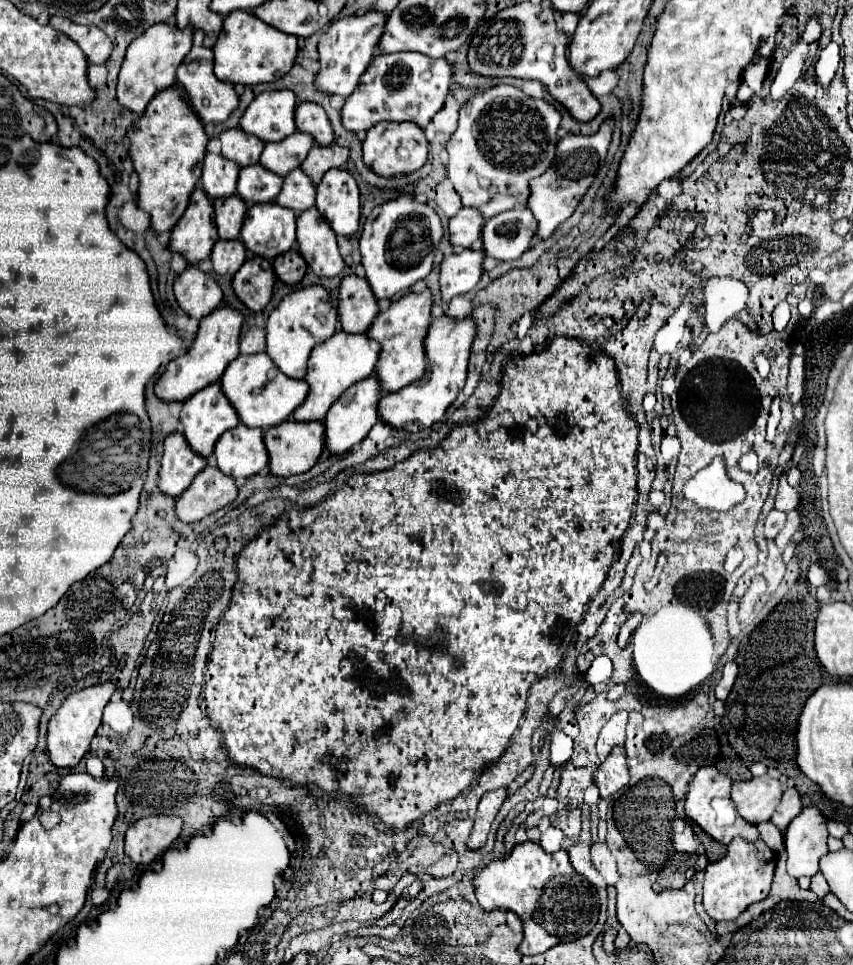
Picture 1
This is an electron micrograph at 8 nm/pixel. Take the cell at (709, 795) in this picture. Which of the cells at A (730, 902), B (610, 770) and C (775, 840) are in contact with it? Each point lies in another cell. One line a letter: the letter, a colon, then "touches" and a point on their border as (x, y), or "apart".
A: touches (743, 838)
B: apart
C: touches (757, 831)

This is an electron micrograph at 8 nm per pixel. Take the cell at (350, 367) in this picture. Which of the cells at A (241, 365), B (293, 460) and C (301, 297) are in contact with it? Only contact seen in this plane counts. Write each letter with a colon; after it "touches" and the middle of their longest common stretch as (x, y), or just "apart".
A: touches (304, 399)
B: touches (306, 421)
C: touches (314, 347)

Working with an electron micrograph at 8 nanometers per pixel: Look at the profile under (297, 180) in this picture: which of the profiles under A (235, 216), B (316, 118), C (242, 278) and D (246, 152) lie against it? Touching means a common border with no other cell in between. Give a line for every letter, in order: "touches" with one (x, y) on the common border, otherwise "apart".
A: apart
B: apart
C: apart
D: apart

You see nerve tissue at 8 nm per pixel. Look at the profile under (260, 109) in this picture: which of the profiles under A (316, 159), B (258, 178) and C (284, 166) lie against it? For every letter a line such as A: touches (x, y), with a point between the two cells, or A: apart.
A: apart
B: apart
C: touches (281, 139)

